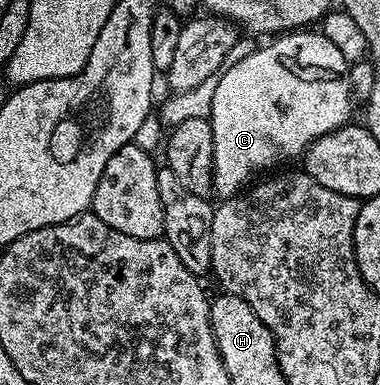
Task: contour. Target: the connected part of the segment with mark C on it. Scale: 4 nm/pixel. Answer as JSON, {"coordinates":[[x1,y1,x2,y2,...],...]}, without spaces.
{"coordinates":[[291,31,275,36,271,41,274,41,271,45,263,44,240,63,223,68,217,78,208,120,214,140,213,192,219,193,219,198,222,199,238,196,255,178,270,171,265,169,270,169,289,157,301,158,306,148,316,139,335,133,351,120,352,96,347,77,348,62,325,35,320,31]]}

